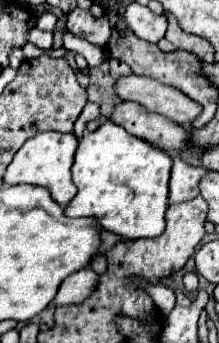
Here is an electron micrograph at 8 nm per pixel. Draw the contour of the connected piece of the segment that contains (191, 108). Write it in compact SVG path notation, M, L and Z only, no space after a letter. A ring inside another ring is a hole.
M119 77L115 81L115 95L121 101L135 101L151 113L165 115L183 127L189 127L189 123L201 113L201 105L191 101L185 93L149 77Z

